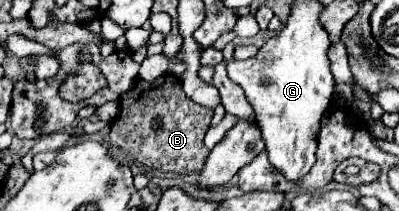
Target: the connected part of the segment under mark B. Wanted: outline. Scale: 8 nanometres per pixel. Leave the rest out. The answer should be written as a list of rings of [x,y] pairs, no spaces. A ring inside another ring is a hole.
[[[162,75],[160,79],[156,79],[154,83],[146,83],[146,81],[138,81],[128,93],[124,93],[120,97],[120,113],[118,117],[112,121],[110,127],[110,143],[124,149],[126,153],[130,153],[138,163],[150,167],[150,169],[158,169],[164,173],[198,173],[202,171],[202,165],[208,157],[208,147],[204,145],[204,135],[210,127],[214,111],[208,107],[202,107],[198,103],[194,103],[192,99],[188,99],[182,91],[182,83],[170,75]],[[160,117],[160,127],[156,127],[156,119]]]

